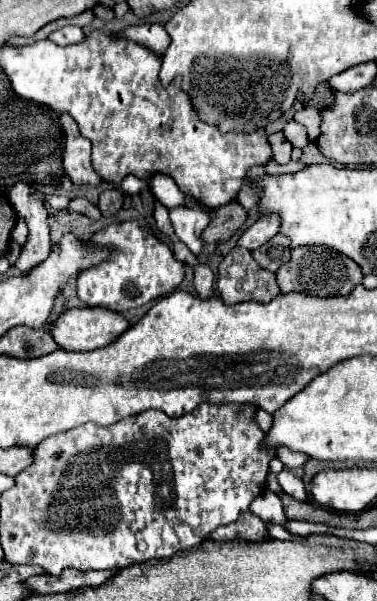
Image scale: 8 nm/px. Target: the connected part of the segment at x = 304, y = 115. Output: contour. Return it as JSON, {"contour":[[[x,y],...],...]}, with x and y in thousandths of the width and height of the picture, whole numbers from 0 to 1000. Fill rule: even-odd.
{"contour":[[[812,176],[780,190],[780,200],[817,213],[822,233],[838,233],[849,226],[849,206],[854,206],[854,186],[849,183]]]}

